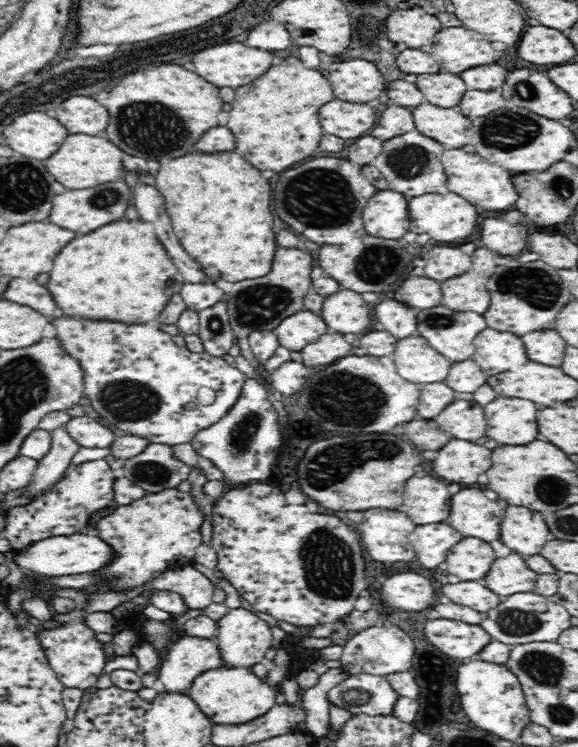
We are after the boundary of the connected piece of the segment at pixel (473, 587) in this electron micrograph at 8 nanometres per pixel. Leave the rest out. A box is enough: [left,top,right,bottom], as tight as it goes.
[440,581,502,612]

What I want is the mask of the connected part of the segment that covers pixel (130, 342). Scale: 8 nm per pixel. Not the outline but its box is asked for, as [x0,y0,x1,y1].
[52,316,248,446]

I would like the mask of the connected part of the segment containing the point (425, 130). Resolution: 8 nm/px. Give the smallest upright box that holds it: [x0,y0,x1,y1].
[411,102,472,150]

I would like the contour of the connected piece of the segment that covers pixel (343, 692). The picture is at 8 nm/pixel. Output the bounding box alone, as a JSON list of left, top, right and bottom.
[328,673,399,716]

